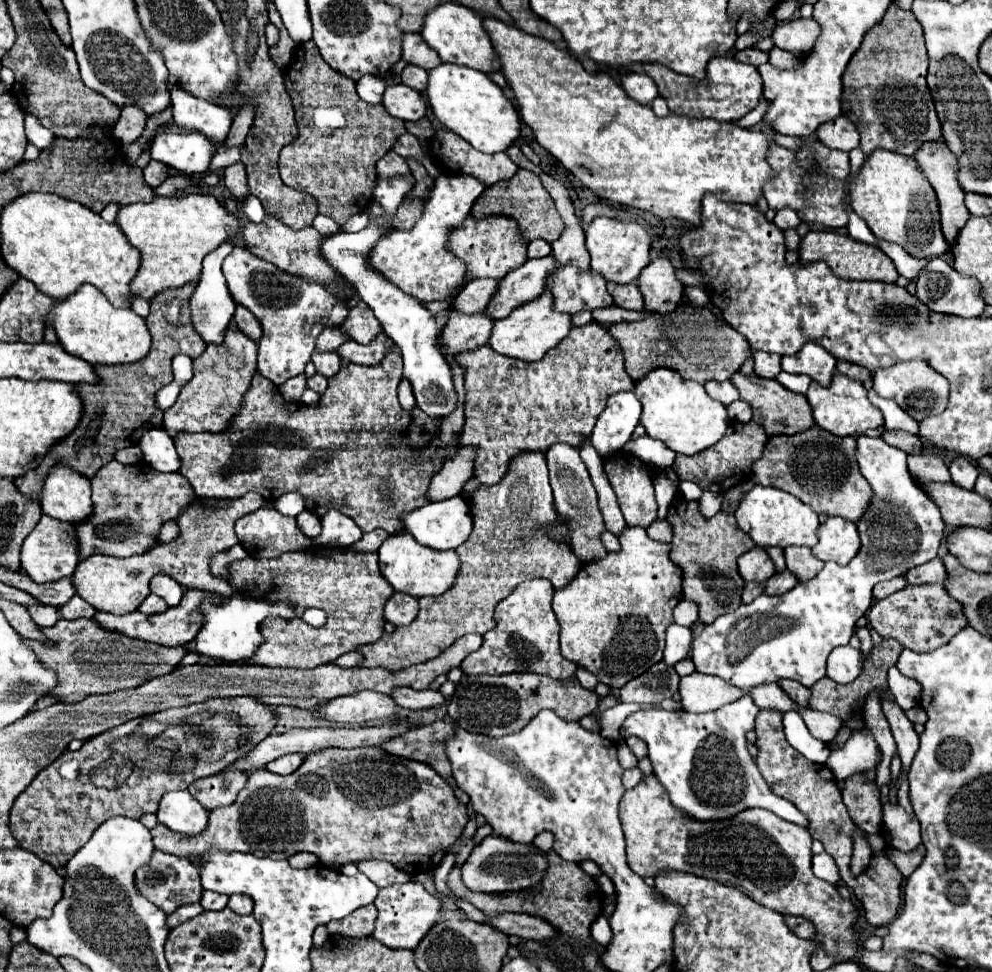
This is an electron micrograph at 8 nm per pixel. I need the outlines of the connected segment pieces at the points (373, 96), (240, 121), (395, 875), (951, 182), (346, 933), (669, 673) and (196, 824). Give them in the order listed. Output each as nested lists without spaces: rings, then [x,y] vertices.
[[[363,75],[356,82],[356,90],[359,93],[359,97],[363,101],[369,101],[369,103],[379,103],[385,87],[387,87],[385,81],[379,79],[379,77],[373,77],[373,75]]]
[[[243,107],[233,119],[231,131],[229,131],[227,141],[225,141],[225,149],[241,147],[245,143],[245,137],[247,137],[247,131],[249,131],[251,123],[253,123],[253,107]]]
[[[357,861],[357,869],[367,875],[377,887],[389,887],[393,883],[405,883],[409,881],[409,875],[401,869],[397,869],[395,865],[387,863],[387,861]]]
[[[937,141],[937,143],[925,143],[915,155],[913,155],[919,163],[919,167],[923,169],[925,177],[929,179],[929,183],[933,185],[935,193],[937,193],[937,199],[939,199],[939,209],[941,209],[941,231],[943,231],[943,237],[945,241],[949,243],[949,253],[951,253],[951,247],[957,239],[957,231],[961,231],[961,227],[965,227],[965,223],[969,221],[971,213],[967,211],[967,207],[963,205],[963,197],[965,193],[961,191],[959,183],[957,183],[957,159],[955,155],[947,149],[947,145],[943,141]]]
[[[365,905],[359,907],[357,911],[353,911],[351,915],[339,919],[339,921],[331,921],[327,925],[331,935],[343,935],[343,937],[369,937],[373,933],[375,927],[375,919],[377,919],[377,909],[375,905]]]
[[[659,661],[647,673],[629,681],[621,691],[619,699],[627,703],[661,703],[663,699],[673,697],[679,689],[679,675],[673,667]]]
[[[188,790],[170,791],[163,795],[159,803],[157,821],[175,833],[193,837],[205,831],[209,823],[209,811]]]

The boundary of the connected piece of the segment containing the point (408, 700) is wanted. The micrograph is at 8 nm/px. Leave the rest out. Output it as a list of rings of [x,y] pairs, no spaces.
[[[397,687],[397,689],[393,689],[391,697],[397,705],[407,707],[407,709],[429,709],[429,707],[437,707],[445,701],[445,697],[439,691],[433,691],[433,689],[415,691],[411,687]]]

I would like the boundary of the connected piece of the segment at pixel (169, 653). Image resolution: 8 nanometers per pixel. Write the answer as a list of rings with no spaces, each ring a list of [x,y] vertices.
[[[59,619],[53,627],[45,627],[43,633],[55,643],[55,647],[49,647],[41,641],[27,643],[49,669],[57,671],[59,685],[51,691],[51,695],[59,697],[63,703],[77,703],[87,695],[139,687],[153,677],[173,671],[191,651],[191,647],[165,647],[143,639],[129,639],[127,635],[105,631],[95,619]]]

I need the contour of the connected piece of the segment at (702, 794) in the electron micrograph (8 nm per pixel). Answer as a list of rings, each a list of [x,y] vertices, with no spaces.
[[[749,695],[711,713],[637,711],[621,727],[623,737],[637,735],[648,747],[653,773],[669,791],[671,803],[699,821],[733,817],[749,807],[763,807],[780,818],[807,827],[807,817],[789,801],[775,795],[747,753],[745,733],[753,729],[757,707]]]

